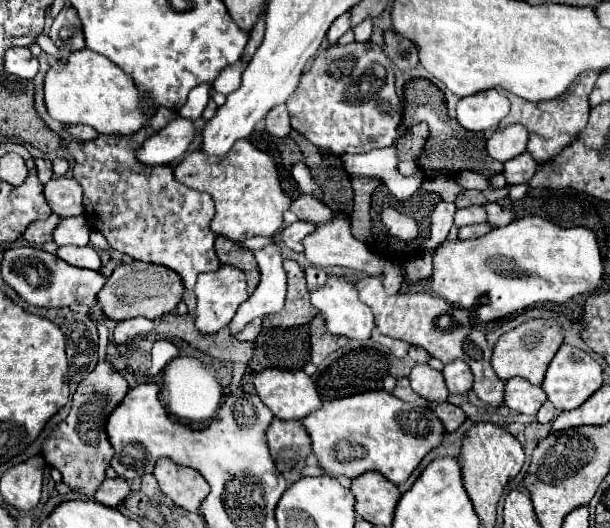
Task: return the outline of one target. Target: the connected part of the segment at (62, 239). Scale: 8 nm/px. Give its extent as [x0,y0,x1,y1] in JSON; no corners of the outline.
[53,215,91,245]

